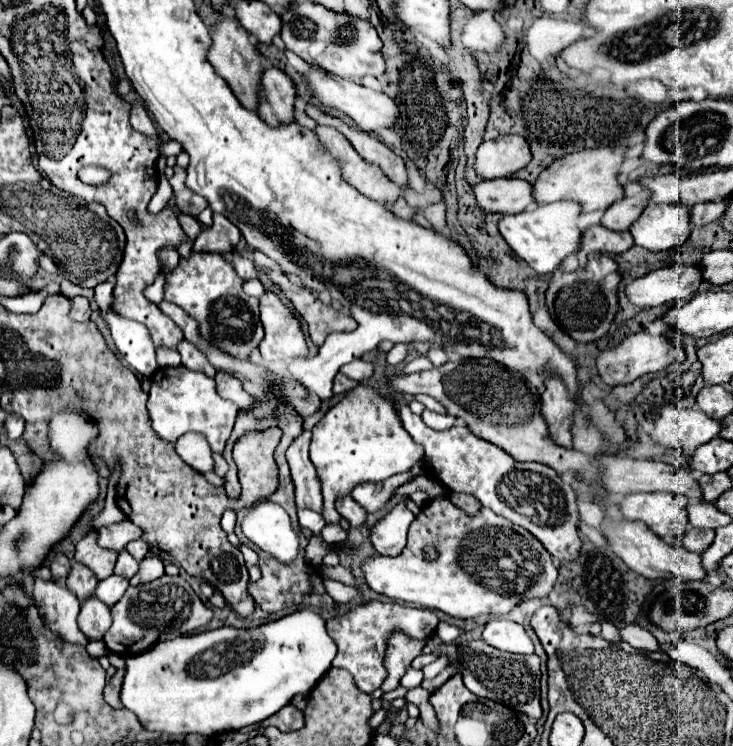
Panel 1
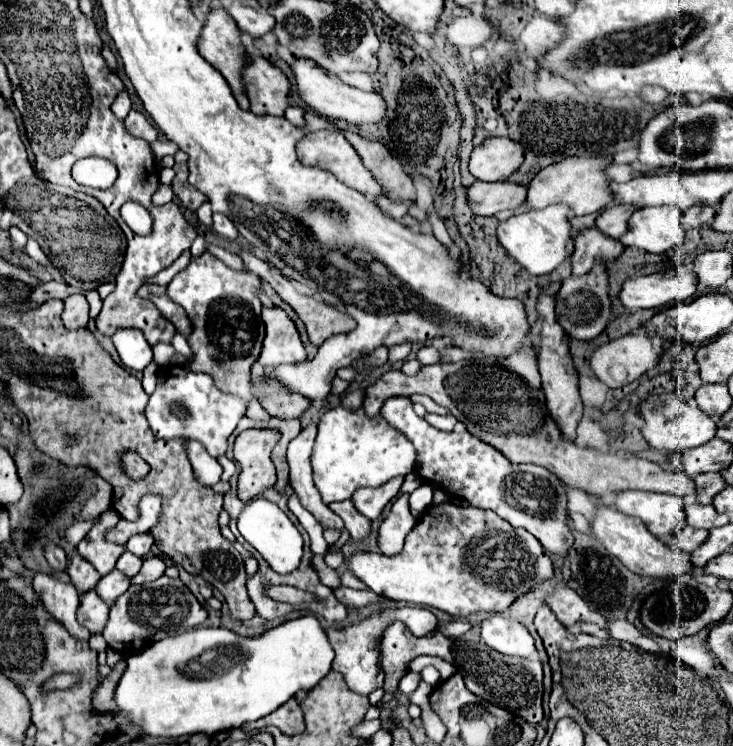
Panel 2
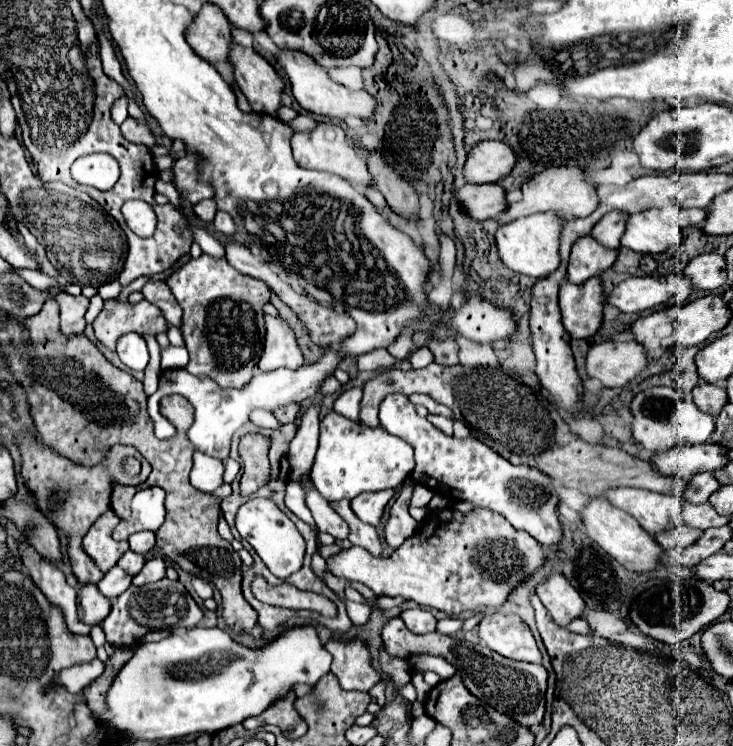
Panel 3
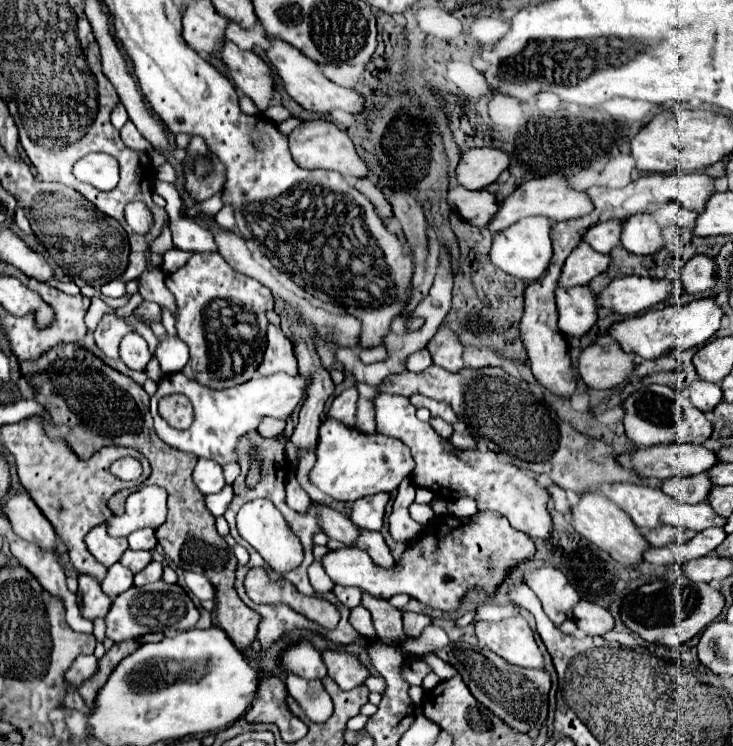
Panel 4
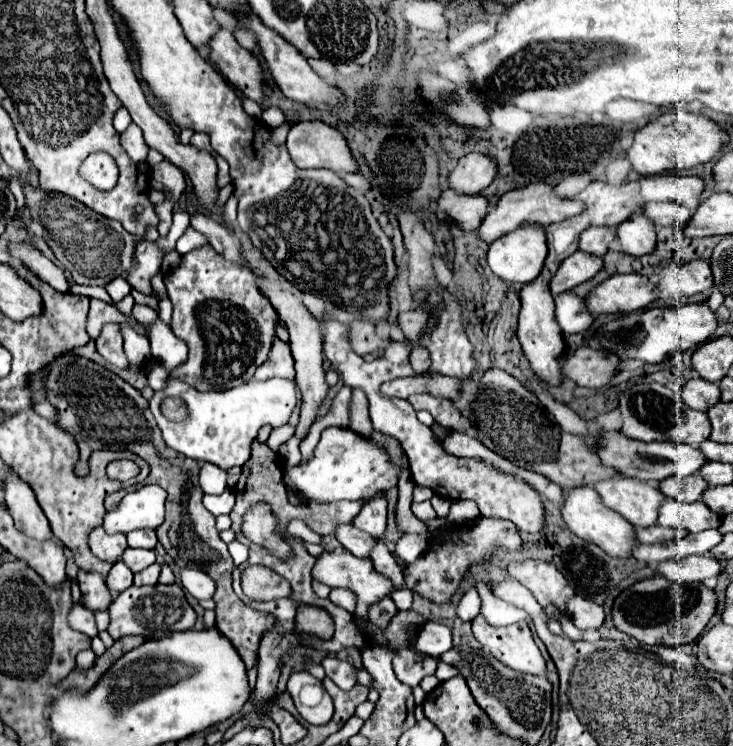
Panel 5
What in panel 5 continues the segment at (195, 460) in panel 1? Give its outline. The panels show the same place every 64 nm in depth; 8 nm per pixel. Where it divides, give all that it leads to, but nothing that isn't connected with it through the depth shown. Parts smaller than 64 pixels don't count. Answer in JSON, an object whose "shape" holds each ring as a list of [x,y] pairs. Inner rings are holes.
{"shape":[[[204,462],[200,468],[200,486],[206,494],[222,494],[226,490],[226,470],[220,470],[214,464]]]}

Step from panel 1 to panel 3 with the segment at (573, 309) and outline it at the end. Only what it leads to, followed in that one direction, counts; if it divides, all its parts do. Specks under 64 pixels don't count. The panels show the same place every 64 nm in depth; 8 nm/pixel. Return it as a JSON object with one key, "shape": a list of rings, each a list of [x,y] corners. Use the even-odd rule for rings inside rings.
{"shape":[[[594,276],[584,284],[564,282],[560,286],[562,326],[572,338],[592,336],[602,322],[604,294],[600,278]]]}

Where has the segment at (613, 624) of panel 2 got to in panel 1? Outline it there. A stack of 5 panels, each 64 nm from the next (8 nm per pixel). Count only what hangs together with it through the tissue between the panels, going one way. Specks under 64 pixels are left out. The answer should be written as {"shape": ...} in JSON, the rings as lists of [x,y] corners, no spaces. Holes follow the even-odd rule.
{"shape":[[[636,624],[620,626],[618,628],[618,634],[620,634],[620,638],[624,642],[628,642],[630,646],[634,646],[638,650],[644,650],[644,652],[656,652],[656,650],[660,650],[656,638],[648,630],[644,630],[644,628],[636,626]]]}

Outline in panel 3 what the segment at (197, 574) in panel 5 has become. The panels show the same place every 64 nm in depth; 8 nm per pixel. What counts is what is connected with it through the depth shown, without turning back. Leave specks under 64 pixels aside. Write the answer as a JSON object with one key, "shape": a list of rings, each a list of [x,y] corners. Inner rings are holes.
{"shape":[[[194,576],[194,578],[192,578],[192,586],[194,586],[196,594],[198,594],[202,600],[206,600],[206,598],[212,598],[212,586],[210,586],[208,582],[204,582],[202,578]]]}

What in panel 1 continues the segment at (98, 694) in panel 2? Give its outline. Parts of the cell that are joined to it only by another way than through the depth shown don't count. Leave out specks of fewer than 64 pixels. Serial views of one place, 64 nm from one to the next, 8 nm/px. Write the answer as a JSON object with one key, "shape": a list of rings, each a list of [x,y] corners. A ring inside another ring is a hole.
{"shape":[[[118,668],[116,674],[108,680],[108,684],[106,684],[106,688],[104,688],[104,700],[106,700],[106,704],[112,706],[112,708],[122,708],[118,694],[120,694],[120,686],[122,686],[124,672],[126,672],[124,668]]]}

